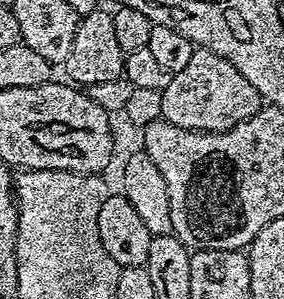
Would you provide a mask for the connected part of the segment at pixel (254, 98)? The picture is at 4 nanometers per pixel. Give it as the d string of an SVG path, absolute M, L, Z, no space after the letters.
M196 49L192 53L192 58L188 60L188 65L184 65L180 73L171 75L168 85L160 92L160 99L161 118L189 131L230 131L236 125L246 123L248 117L252 117L264 106L263 97L256 85L251 85L248 77L244 77L244 73L240 73L240 69L232 65L232 61L224 61L224 57L205 49Z

